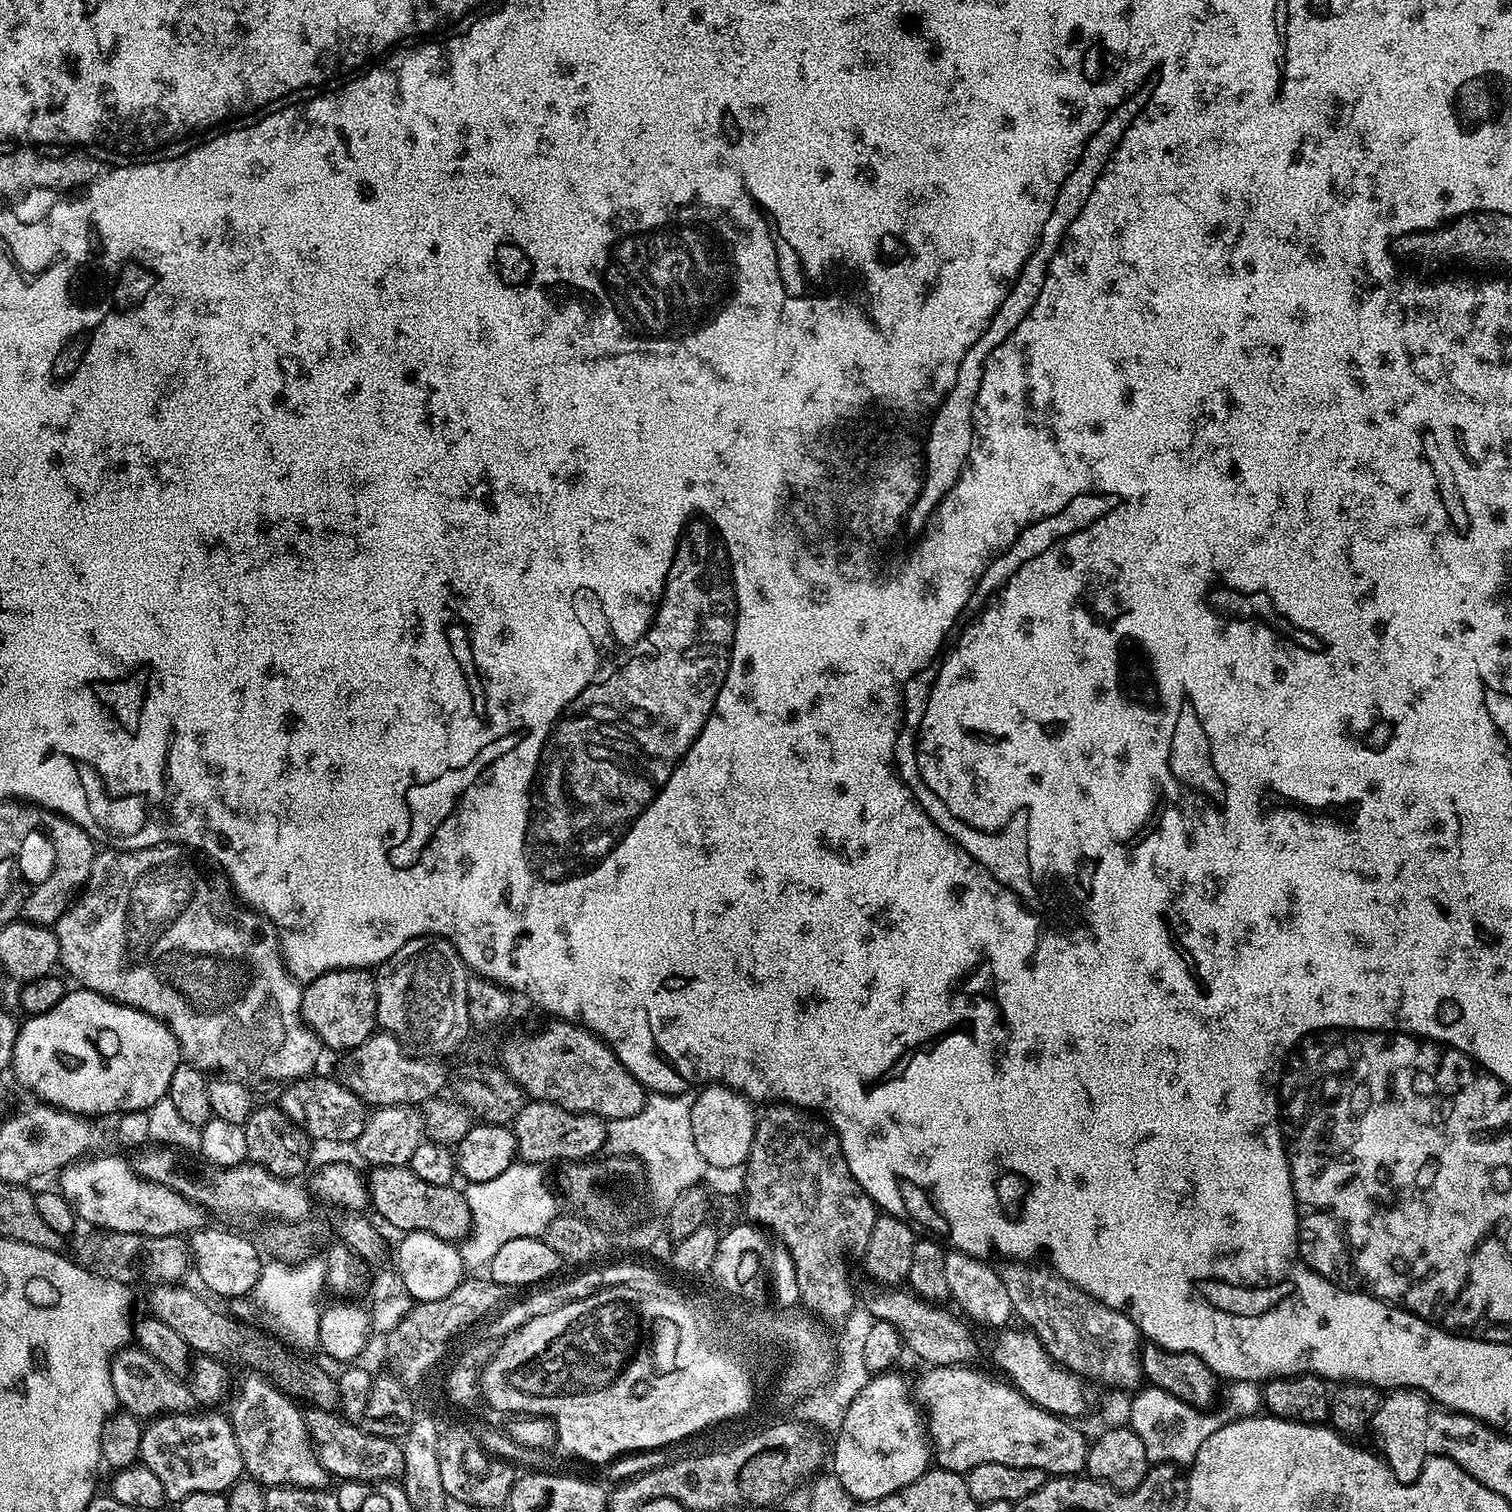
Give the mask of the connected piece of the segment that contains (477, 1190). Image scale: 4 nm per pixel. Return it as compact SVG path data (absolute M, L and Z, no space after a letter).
M517 1162L502 1170L498 1178L490 1178L490 1182L474 1182L463 1189L472 1215L471 1232L459 1245L465 1269L487 1269L494 1254L498 1254L498 1246L510 1242L510 1238L543 1237L550 1222L558 1215L558 1196L550 1184L548 1189L544 1172L539 1164Z

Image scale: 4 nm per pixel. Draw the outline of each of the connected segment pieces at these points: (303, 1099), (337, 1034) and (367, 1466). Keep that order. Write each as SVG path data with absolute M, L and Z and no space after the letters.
M311 1074L285 1083L278 1106L293 1122L304 1127L313 1141L337 1140L340 1144L351 1145L368 1124L369 1105L339 1079L318 1075Z
M339 968L307 981L301 998L304 1022L329 1049L347 1050L377 1031L376 977L363 968Z
M312 1410L307 1413L308 1432L318 1458L328 1471L329 1477L345 1480L391 1480L404 1471L404 1450L396 1440L375 1436L364 1431L359 1423L353 1422L332 1410Z

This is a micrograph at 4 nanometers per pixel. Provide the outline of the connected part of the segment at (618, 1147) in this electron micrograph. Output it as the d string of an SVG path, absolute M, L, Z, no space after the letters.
M653 1093L644 1108L633 1117L607 1121L607 1151L613 1155L636 1156L643 1161L645 1172L649 1178L649 1197L662 1208L667 1208L677 1201L679 1194L692 1185L701 1183L710 1167L698 1151L692 1131L692 1108L695 1100L693 1093Z

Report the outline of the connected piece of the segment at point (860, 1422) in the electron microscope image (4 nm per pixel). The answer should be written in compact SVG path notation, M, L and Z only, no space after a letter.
M889 1370L873 1375L871 1380L866 1382L866 1386L858 1391L857 1397L845 1411L845 1421L834 1436L836 1444L834 1440L830 1468L856 1502L881 1500L910 1486L910 1482L922 1478L922 1474L928 1471L934 1456L925 1417L921 1409L913 1403L914 1396L910 1391L910 1384L907 1384L898 1373L899 1371Z

